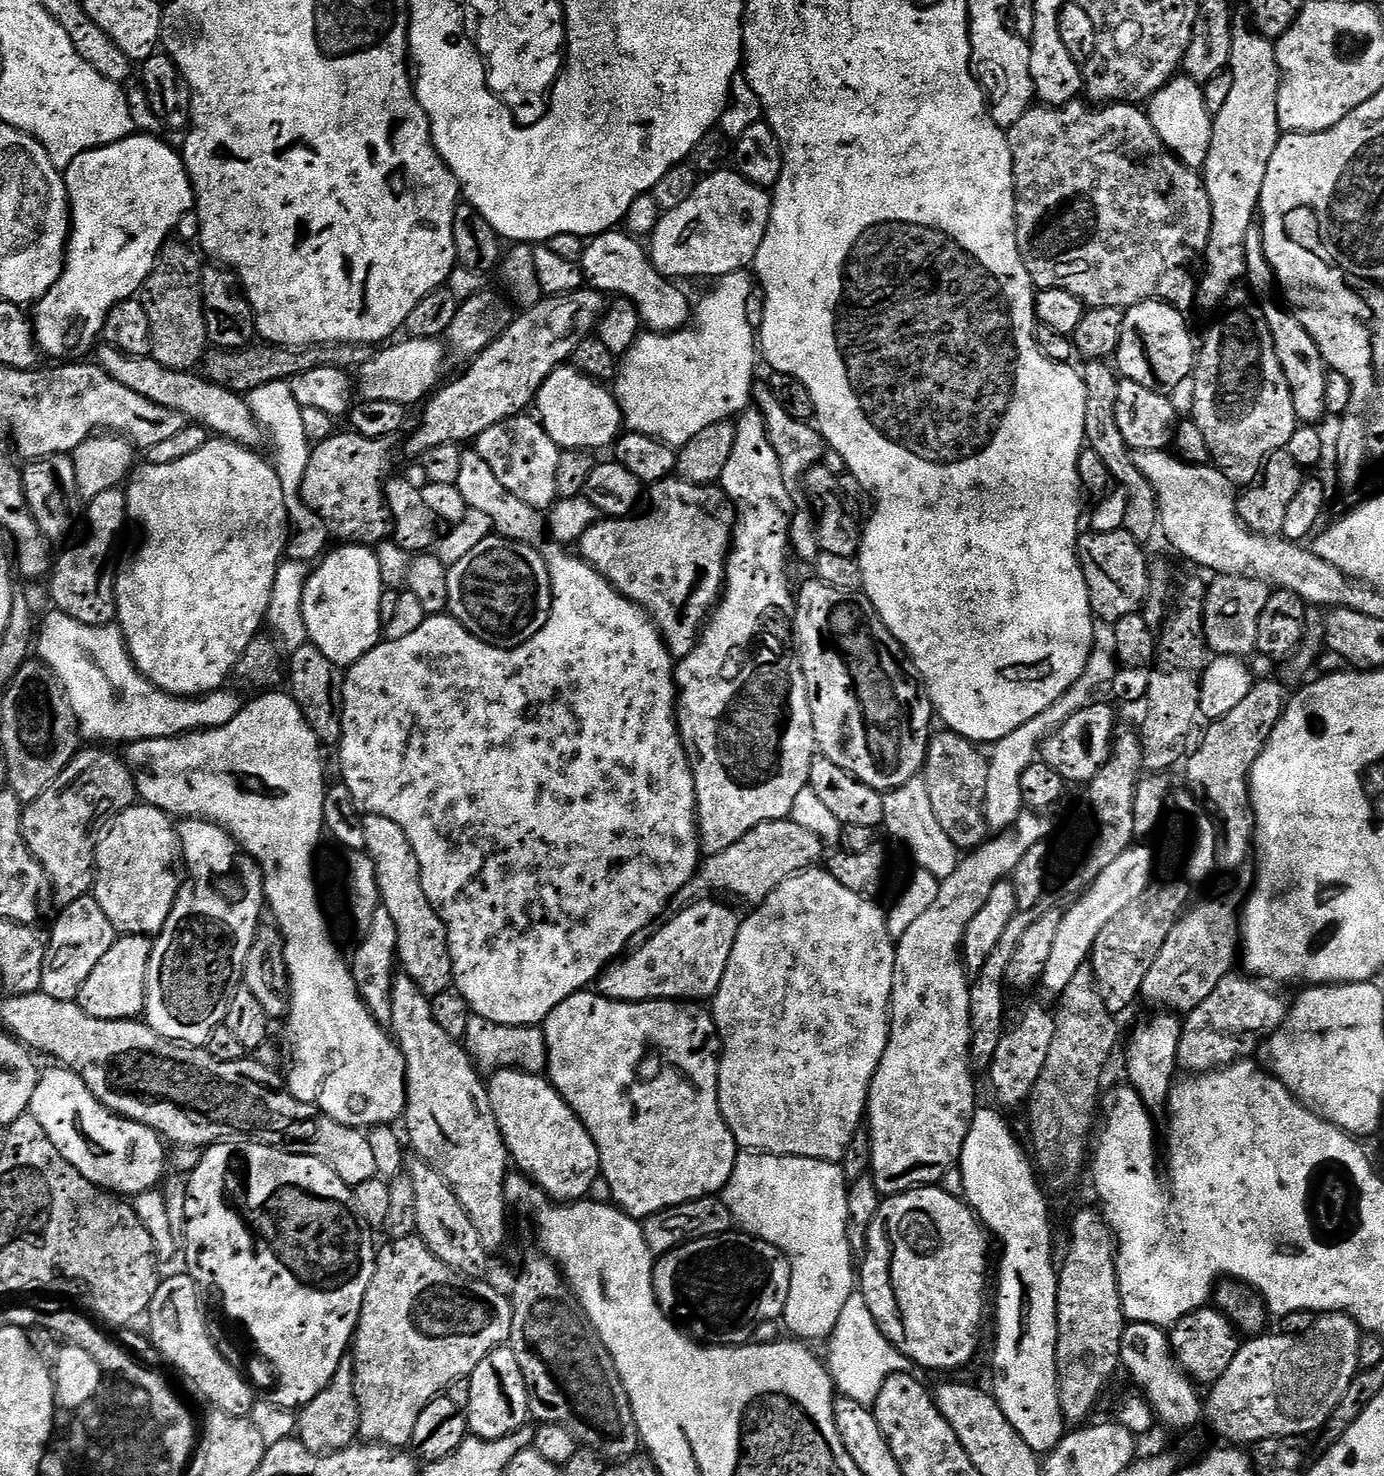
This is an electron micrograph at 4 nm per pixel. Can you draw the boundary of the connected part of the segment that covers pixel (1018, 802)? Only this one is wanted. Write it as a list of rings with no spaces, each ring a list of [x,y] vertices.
[[[1097,623],[1092,641],[1092,653],[1086,662],[1086,670],[1078,678],[1078,682],[1054,706],[1042,710],[1038,718],[1030,718],[1018,730],[1010,730],[1006,738],[997,740],[990,748],[988,773],[986,774],[986,798],[984,799],[984,824],[992,830],[1003,830],[1011,827],[1022,811],[1022,790],[1020,782],[1026,766],[1037,763],[1040,744],[1053,730],[1060,728],[1071,716],[1078,714],[1086,705],[1093,703],[1096,687],[1111,682],[1118,669],[1115,650],[1115,630],[1109,623]]]

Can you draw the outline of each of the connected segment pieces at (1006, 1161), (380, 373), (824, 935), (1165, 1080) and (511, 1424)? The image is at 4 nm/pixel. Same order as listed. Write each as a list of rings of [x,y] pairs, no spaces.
[[[979,1107],[972,1116],[958,1161],[965,1201],[985,1229],[1002,1244],[991,1387],[1002,1414],[1006,1414],[1010,1426],[1018,1431],[1026,1446],[1037,1454],[1047,1454],[1066,1435],[1066,1421],[1058,1405],[1059,1273],[1052,1260],[1050,1212],[1033,1161],[1010,1132],[1000,1110],[992,1108]]]
[[[404,338],[401,344],[391,344],[384,346],[389,348],[381,347],[370,358],[370,362],[363,364],[355,373],[354,384],[359,399],[398,402],[405,406],[419,405],[441,383],[440,371],[444,368],[445,345],[440,340],[411,338]]]
[[[809,870],[800,872],[796,876],[786,878],[778,885],[774,891],[764,900],[759,901],[755,905],[756,908],[749,916],[745,915],[740,922],[738,930],[738,938],[734,942],[734,950],[730,950],[730,962],[726,962],[726,974],[722,974],[722,986],[718,986],[716,995],[710,1001],[710,1011],[712,1020],[716,1023],[716,1033],[720,1035],[720,1073],[718,1074],[718,1102],[722,1110],[722,1118],[726,1122],[726,1126],[730,1126],[730,1130],[734,1134],[737,1145],[741,1149],[750,1152],[763,1152],[770,1156],[797,1156],[798,1158],[814,1158],[815,1160],[831,1160],[840,1162],[843,1155],[846,1154],[846,1148],[850,1145],[854,1138],[855,1132],[862,1127],[862,1121],[866,1116],[868,1107],[868,1091],[870,1090],[870,1082],[874,1078],[874,1074],[878,1070],[878,1062],[882,1062],[882,1058],[886,1054],[886,1046],[888,1045],[888,1018],[890,1015],[890,1005],[892,1002],[892,987],[894,986],[894,958],[896,957],[896,940],[890,934],[888,929],[888,918],[885,909],[876,905],[875,899],[863,896],[862,894],[854,894],[854,890],[846,890],[846,886],[842,886],[842,882],[838,882],[838,878],[834,878],[826,870]]]
[[[1156,1010],[1152,1013],[1153,1016],[1137,1022],[1136,1029],[1128,1036],[1128,1049],[1124,1052],[1124,1068],[1128,1071],[1127,1083],[1135,1090],[1141,1103],[1148,1110],[1163,1109],[1168,1103],[1174,1081],[1177,1079],[1176,1059],[1182,1027],[1181,1017],[1171,1011]]]
[[[511,1346],[496,1348],[467,1377],[470,1382],[470,1402],[466,1409],[468,1431],[483,1440],[497,1440],[514,1434],[529,1423],[528,1391],[526,1378],[522,1378],[522,1366],[514,1358]]]

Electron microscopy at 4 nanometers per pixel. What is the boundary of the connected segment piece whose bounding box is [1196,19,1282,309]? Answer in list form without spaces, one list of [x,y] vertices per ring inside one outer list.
[[[1237,19],[1232,25],[1232,49],[1228,55],[1227,71],[1232,72],[1232,85],[1212,118],[1212,137],[1210,138],[1210,154],[1206,154],[1206,162],[1202,169],[1204,185],[1210,194],[1210,210],[1212,225],[1210,238],[1204,251],[1202,275],[1196,289],[1196,304],[1204,308],[1219,309],[1224,299],[1232,293],[1245,279],[1246,238],[1254,226],[1252,219],[1257,219],[1262,194],[1262,182],[1266,182],[1266,166],[1270,166],[1270,158],[1274,158],[1274,150],[1280,137],[1278,122],[1278,90],[1280,89],[1280,67],[1276,61],[1276,46],[1267,36],[1260,35],[1247,19]]]

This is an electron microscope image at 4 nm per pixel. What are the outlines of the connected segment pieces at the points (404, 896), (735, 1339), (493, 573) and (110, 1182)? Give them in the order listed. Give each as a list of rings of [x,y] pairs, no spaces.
[[[364,816],[366,846],[364,851],[373,859],[377,870],[377,884],[380,891],[380,903],[387,916],[394,920],[397,931],[395,955],[403,975],[409,976],[431,998],[449,991],[453,987],[452,959],[448,949],[448,934],[444,925],[436,916],[423,892],[420,891],[418,873],[420,867],[414,858],[414,850],[402,834],[402,826],[390,822],[390,818]]]
[[[733,1230],[714,1238],[702,1238],[689,1244],[683,1244],[681,1248],[676,1248],[672,1252],[666,1253],[665,1256],[659,1257],[652,1269],[652,1285],[660,1309],[668,1315],[669,1320],[679,1325],[685,1333],[691,1334],[697,1341],[708,1346],[739,1346],[749,1343],[755,1337],[758,1326],[762,1326],[771,1320],[779,1321],[783,1317],[786,1298],[790,1298],[790,1262],[783,1252],[778,1251],[770,1242],[759,1240],[756,1236],[749,1236],[747,1232]]]
[[[499,534],[482,538],[466,558],[450,565],[448,570],[450,598],[448,612],[455,623],[460,624],[471,636],[477,636],[482,642],[495,648],[517,648],[525,644],[542,626],[546,626],[552,609],[552,587],[548,564],[539,547],[524,544],[521,540],[508,540]]]
[[[63,1066],[52,1067],[56,1068],[48,1068],[45,1072],[43,1069],[39,1073],[28,1112],[38,1118],[42,1130],[46,1130],[46,1138],[50,1138],[54,1146],[58,1146],[58,1154],[62,1154],[62,1158],[66,1158],[66,1162],[70,1162],[70,1166],[74,1166],[78,1174],[82,1174],[106,1192],[119,1194],[124,1198],[135,1198],[144,1192],[153,1191],[166,1175],[166,1144],[161,1136],[145,1124],[126,1120],[110,1111],[102,1102],[98,1102],[80,1073]]]

